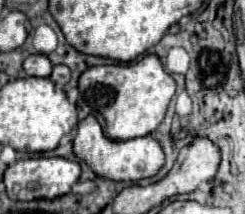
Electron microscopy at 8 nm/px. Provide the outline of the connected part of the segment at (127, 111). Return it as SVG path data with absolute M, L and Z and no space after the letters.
M150 53L136 63L128 65L102 65L90 67L78 81L80 105L88 105L90 113L100 121L104 135L116 141L150 135L164 119L168 103L176 91L176 81L162 67L158 55Z

